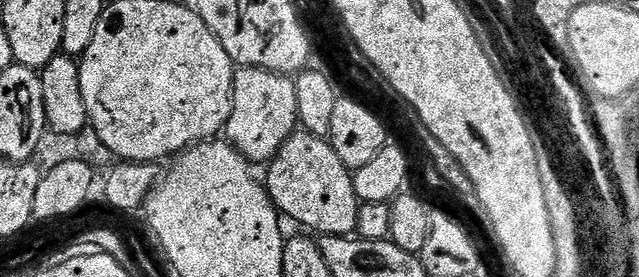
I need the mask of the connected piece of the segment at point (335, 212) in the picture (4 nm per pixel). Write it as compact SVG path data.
M303 130L293 132L267 168L268 196L287 219L289 216L290 219L297 220L304 227L301 229L320 236L351 236L355 233L358 210L362 202L356 197L352 181L353 173L342 162L342 158L338 158L338 154L334 154L331 143L325 137L315 136Z

